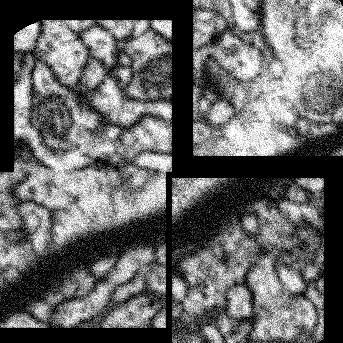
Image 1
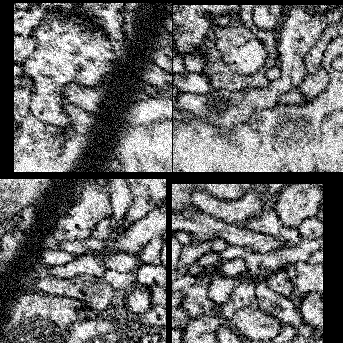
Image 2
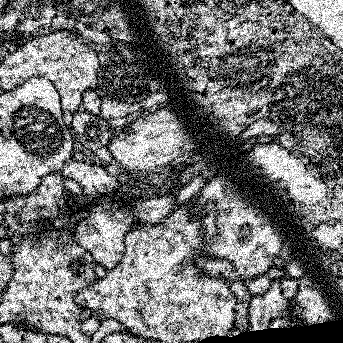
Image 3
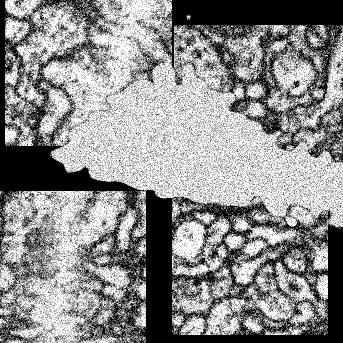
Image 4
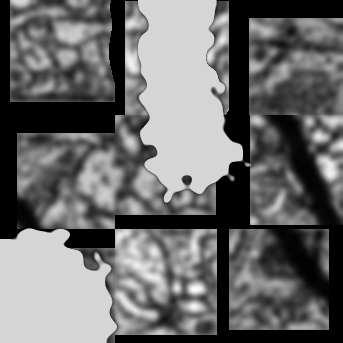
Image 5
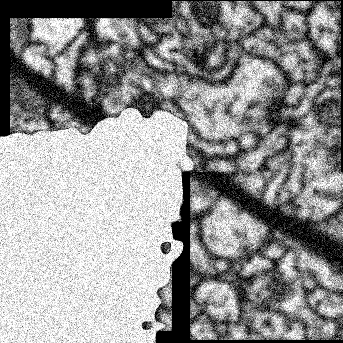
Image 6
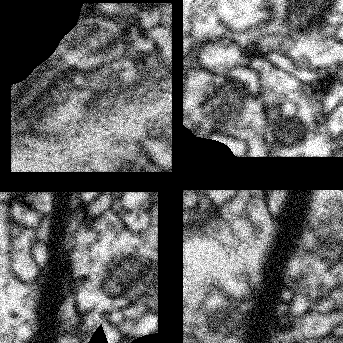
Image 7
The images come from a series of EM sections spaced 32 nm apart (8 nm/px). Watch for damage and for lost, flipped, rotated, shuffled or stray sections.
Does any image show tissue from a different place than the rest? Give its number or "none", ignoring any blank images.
3

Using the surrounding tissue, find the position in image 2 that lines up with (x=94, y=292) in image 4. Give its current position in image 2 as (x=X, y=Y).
(x=90, y=275)

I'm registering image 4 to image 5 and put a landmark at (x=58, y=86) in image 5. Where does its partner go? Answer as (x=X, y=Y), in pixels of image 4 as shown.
(x=320, y=314)

